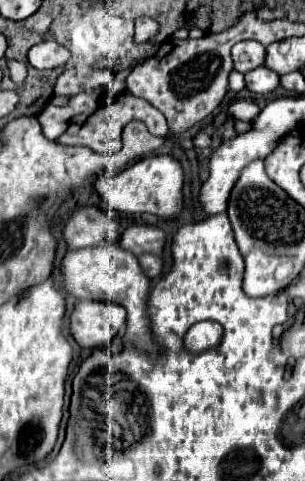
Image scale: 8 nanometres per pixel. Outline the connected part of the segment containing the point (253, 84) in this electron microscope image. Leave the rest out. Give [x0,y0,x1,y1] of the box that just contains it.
[245,66,279,94]

